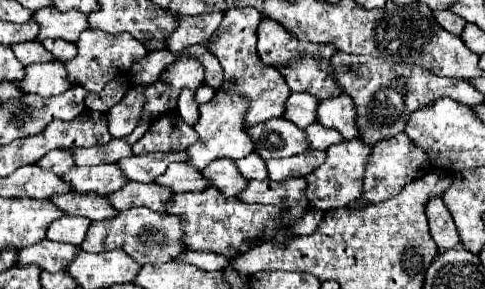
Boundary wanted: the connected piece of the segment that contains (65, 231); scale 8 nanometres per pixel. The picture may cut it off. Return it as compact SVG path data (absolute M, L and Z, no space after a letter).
M61 216L47 228L47 238L55 242L67 242L73 246L81 246L91 220L77 216Z

